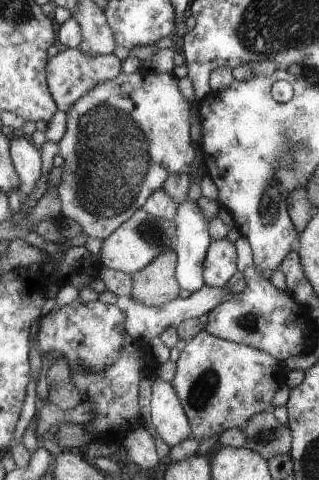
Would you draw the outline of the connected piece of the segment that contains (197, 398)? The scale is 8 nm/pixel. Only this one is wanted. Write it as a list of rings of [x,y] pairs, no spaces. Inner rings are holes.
[[[204,329],[190,339],[180,351],[171,383],[183,402],[192,434],[170,449],[167,462],[187,459],[198,453],[203,439],[229,428],[241,428],[257,412],[273,410],[273,396],[284,381],[281,363],[265,350],[215,337]]]

